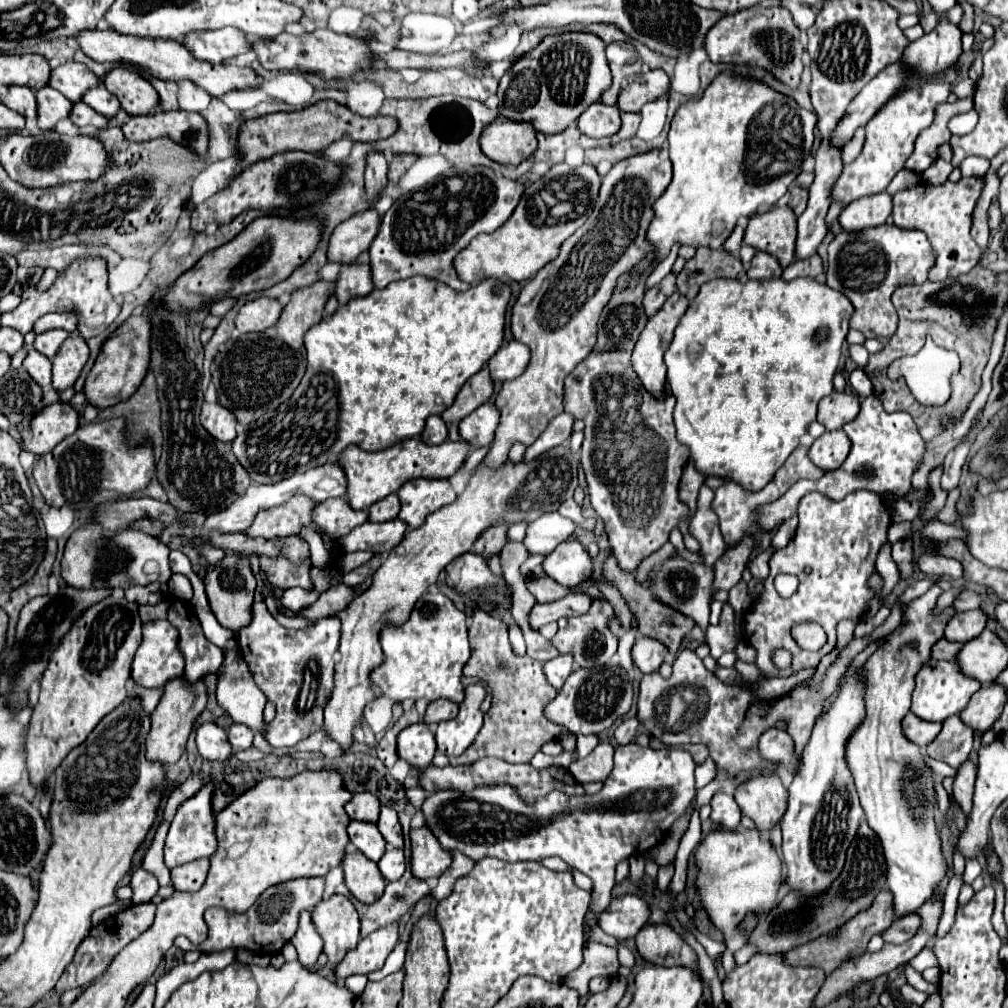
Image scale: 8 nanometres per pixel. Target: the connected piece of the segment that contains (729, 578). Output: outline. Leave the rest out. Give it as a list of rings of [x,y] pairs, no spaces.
[[[748,536],[738,546],[726,550],[722,558],[718,558],[718,562],[714,564],[714,590],[730,590],[734,584],[740,582],[754,546],[754,536]]]

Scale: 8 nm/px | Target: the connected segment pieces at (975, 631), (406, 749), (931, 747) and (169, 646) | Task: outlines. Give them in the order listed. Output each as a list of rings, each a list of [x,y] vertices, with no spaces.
[[[970,610],[970,612],[956,612],[954,618],[946,624],[944,638],[954,642],[968,642],[976,638],[986,628],[986,616],[982,610]]]
[[[424,722],[412,724],[398,734],[398,756],[406,760],[412,768],[424,770],[432,764],[436,754],[436,740]]]
[[[960,716],[946,718],[942,732],[934,742],[928,744],[926,754],[934,760],[942,760],[952,768],[958,768],[972,750],[972,728],[964,726]]]
[[[158,620],[158,622],[150,622],[144,624],[142,628],[142,644],[134,656],[134,664],[132,664],[132,680],[138,686],[144,688],[164,688],[164,684],[180,674],[184,674],[184,658],[176,648],[178,642],[178,632],[176,628],[168,622],[168,620]]]

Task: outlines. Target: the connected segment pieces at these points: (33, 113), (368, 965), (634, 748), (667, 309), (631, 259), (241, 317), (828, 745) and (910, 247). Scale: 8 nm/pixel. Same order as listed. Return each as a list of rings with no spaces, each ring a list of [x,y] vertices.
[[[10,86],[6,96],[2,96],[2,104],[6,104],[10,110],[16,110],[24,118],[34,120],[38,116],[36,96],[28,86]]]
[[[390,922],[390,926],[382,926],[382,930],[362,938],[358,946],[350,950],[346,958],[336,966],[336,976],[344,980],[352,974],[370,974],[382,968],[388,954],[398,944],[398,926],[400,922]]]
[[[630,742],[626,746],[618,746],[616,748],[616,754],[614,754],[614,768],[608,776],[608,780],[604,782],[604,788],[594,794],[594,796],[580,796],[580,798],[566,798],[566,794],[554,790],[550,792],[548,796],[540,798],[534,806],[526,806],[522,802],[522,798],[512,790],[512,786],[504,784],[504,786],[492,786],[492,788],[474,788],[470,792],[456,792],[456,790],[442,790],[442,792],[436,792],[432,796],[428,796],[422,804],[422,812],[426,816],[426,826],[436,834],[436,838],[440,840],[442,848],[446,850],[452,850],[452,852],[462,852],[466,854],[468,858],[472,860],[482,860],[486,856],[492,856],[492,858],[500,858],[500,860],[506,860],[506,862],[520,862],[520,860],[540,860],[540,858],[546,858],[546,856],[560,856],[564,862],[568,862],[572,868],[578,868],[580,872],[584,872],[588,878],[592,878],[594,882],[594,890],[592,890],[592,902],[594,902],[594,910],[596,914],[600,914],[612,900],[612,886],[614,886],[614,868],[616,864],[630,856],[630,854],[636,854],[636,852],[646,852],[650,848],[654,848],[658,842],[660,842],[660,832],[666,834],[668,828],[680,818],[686,814],[686,810],[690,808],[692,800],[696,798],[696,784],[694,784],[694,760],[692,760],[692,754],[688,750],[682,750],[682,748],[662,748],[662,750],[652,750],[652,748],[642,748],[640,744],[636,742]]]
[[[674,292],[674,294],[666,300],[666,304],[648,320],[648,324],[646,324],[646,328],[642,330],[642,334],[640,334],[640,338],[638,338],[636,346],[634,346],[634,352],[632,352],[632,366],[634,366],[636,374],[638,374],[638,378],[642,380],[644,388],[646,388],[654,398],[658,398],[658,400],[662,400],[662,398],[666,396],[666,388],[664,388],[664,386],[666,386],[666,364],[664,364],[662,356],[664,356],[666,348],[670,346],[670,342],[672,342],[672,332],[674,332],[674,328],[678,326],[678,322],[680,322],[680,318],[682,318],[682,314],[686,312],[686,308],[688,308],[686,296],[682,296],[680,292]]]
[[[650,150],[632,158],[626,158],[612,166],[612,170],[602,178],[602,188],[598,194],[598,200],[594,204],[592,214],[588,216],[586,224],[580,226],[560,248],[560,254],[556,260],[548,262],[520,292],[514,308],[512,308],[512,334],[518,342],[526,344],[530,348],[530,364],[524,370],[522,376],[516,380],[504,382],[500,394],[496,396],[496,408],[500,410],[500,424],[494,436],[494,442],[490,446],[490,452],[484,458],[484,466],[488,468],[500,468],[508,460],[510,448],[520,442],[524,446],[530,446],[542,430],[550,424],[550,420],[558,414],[562,414],[562,394],[564,394],[564,378],[582,362],[596,344],[596,330],[598,330],[598,318],[606,302],[610,300],[610,294],[616,286],[616,280],[622,272],[628,272],[634,264],[638,264],[650,250],[652,244],[646,240],[646,230],[652,220],[652,204],[660,198],[660,194],[666,190],[666,186],[672,180],[672,166],[668,160],[658,158],[658,150]]]
[[[266,296],[254,298],[240,308],[236,316],[236,328],[240,332],[262,332],[278,322],[280,312],[282,304],[278,300]]]
[[[856,672],[846,680],[832,708],[816,722],[802,752],[800,770],[788,788],[788,810],[780,820],[786,886],[798,890],[798,894],[806,894],[806,898],[824,894],[824,890],[830,888],[830,882],[838,878],[846,862],[846,850],[864,818],[852,774],[844,760],[846,740],[864,720],[864,686],[858,682],[858,676],[860,674]]]
[[[882,224],[860,232],[842,232],[828,246],[826,284],[842,292],[854,306],[850,326],[866,338],[890,338],[898,316],[890,302],[892,292],[902,284],[922,284],[934,264],[932,246],[920,230],[902,230],[894,224]]]

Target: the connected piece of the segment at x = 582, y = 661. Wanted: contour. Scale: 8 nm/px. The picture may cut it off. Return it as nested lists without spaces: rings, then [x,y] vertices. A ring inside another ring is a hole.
[[[594,598],[594,606],[590,606],[590,610],[586,614],[558,620],[560,628],[558,628],[556,636],[552,638],[552,644],[558,648],[560,654],[574,656],[574,664],[578,668],[602,666],[616,654],[616,646],[618,646],[618,640],[608,630],[608,616],[612,616],[612,614],[614,614],[614,610],[608,600]]]

